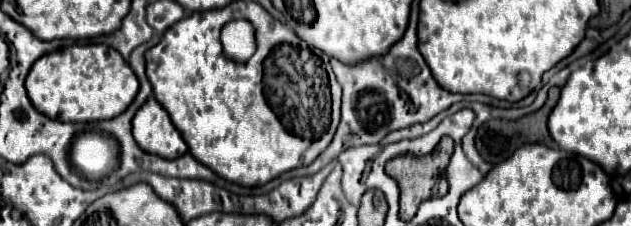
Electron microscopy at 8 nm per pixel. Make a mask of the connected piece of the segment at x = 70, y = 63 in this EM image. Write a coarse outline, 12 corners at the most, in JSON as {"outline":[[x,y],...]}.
{"outline":[[117,49],[39,57],[31,103],[57,121],[113,119],[139,81]]}

